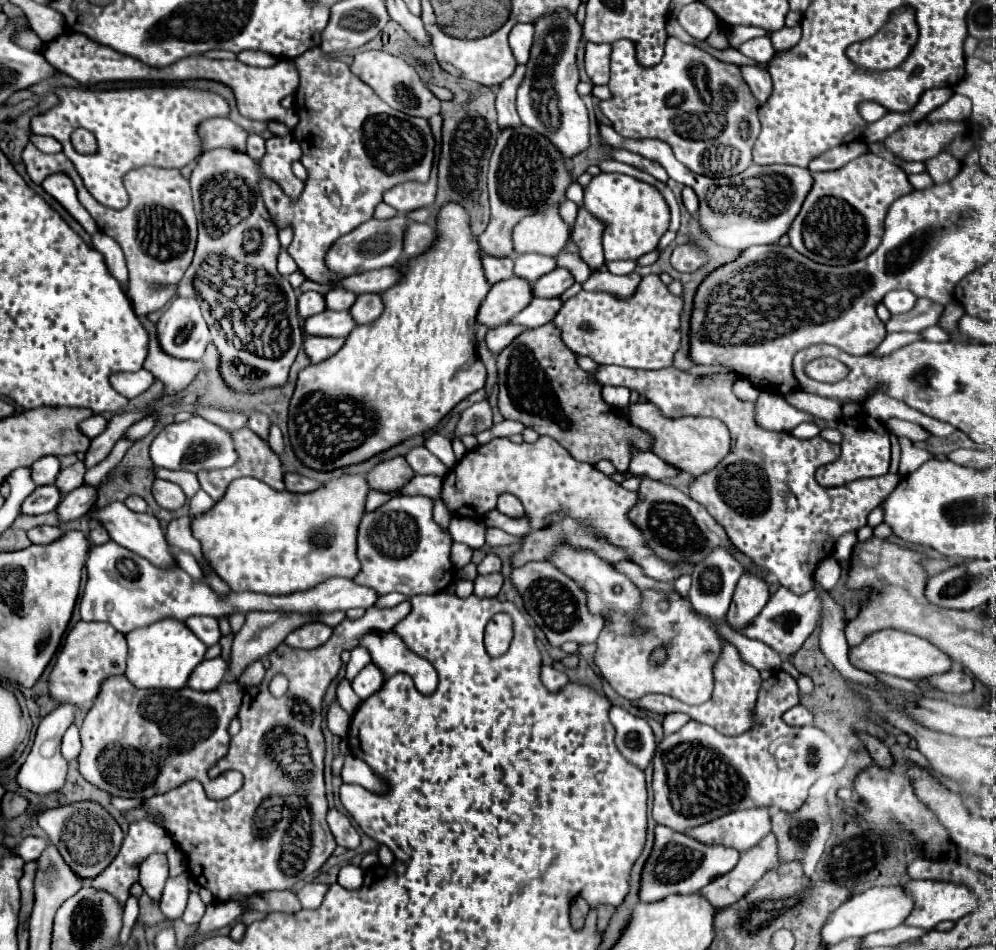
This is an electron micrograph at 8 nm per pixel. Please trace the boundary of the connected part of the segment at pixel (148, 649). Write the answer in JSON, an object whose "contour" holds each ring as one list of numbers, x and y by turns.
{"contour":[[165,618,151,626,129,632,127,644,129,644,129,658,125,676,137,688,179,690,187,686,191,672,205,658,207,652,207,646,187,628,187,624,173,618]]}

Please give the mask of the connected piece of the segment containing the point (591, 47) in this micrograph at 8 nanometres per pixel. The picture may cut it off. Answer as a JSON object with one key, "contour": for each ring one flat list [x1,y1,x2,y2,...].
{"contour":[[587,44,585,50,585,70,593,84,609,82,609,62,611,62,611,46,609,44]]}

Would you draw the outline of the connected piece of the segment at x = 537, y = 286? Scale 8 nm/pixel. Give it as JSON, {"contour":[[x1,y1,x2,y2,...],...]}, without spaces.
{"contour":[[555,268,553,272,545,274,533,284,533,296,535,298,559,298,571,284,573,276,565,268]]}

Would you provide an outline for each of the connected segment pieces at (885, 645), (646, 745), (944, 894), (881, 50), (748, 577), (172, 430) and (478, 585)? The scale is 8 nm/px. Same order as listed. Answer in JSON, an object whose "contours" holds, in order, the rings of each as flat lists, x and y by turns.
{"contours":[[[885,628,885,630,873,632,871,636,865,636,861,644,851,646,849,660,859,670,883,672,899,678,909,678,909,680,925,680,933,674,947,672,951,668,951,658,939,648,935,648,929,640,909,632,895,630,895,628]],[[611,706,609,718,617,730,615,744,619,752,631,764,639,766,639,770,645,770,651,764,657,750,657,742,649,722,641,716,633,716,631,712,619,706]],[[911,880,905,884,905,888,915,902,915,908,907,916,907,926,933,930,939,922,955,922,977,908,977,898,967,886,961,884]],[[901,8,873,38,851,44,847,48,847,56,859,70,865,70,865,72,883,72,883,70,899,68,899,64,903,64,903,60,909,56,909,52,917,44,917,36,919,34,917,34,917,24,915,24,915,14,911,12,911,8]],[[745,572,735,588,735,596,731,602,731,608,727,612,727,624,735,630,745,628,755,620,755,616,761,612,761,608,769,600,769,586,759,576,753,576,751,572]],[[193,416,185,422,171,422,167,424,153,444,149,446,149,456,153,460,153,466,157,468,169,468,169,470,189,470,199,472,207,464,207,454,217,454,217,468,227,468,237,460,237,454,233,450,233,442,229,438,229,432,221,426,201,418]],[[499,572,497,574,487,574,487,576,477,576,473,584,475,584,475,590,473,590,475,596,479,596,479,598,493,598,501,590,503,576]]]}

